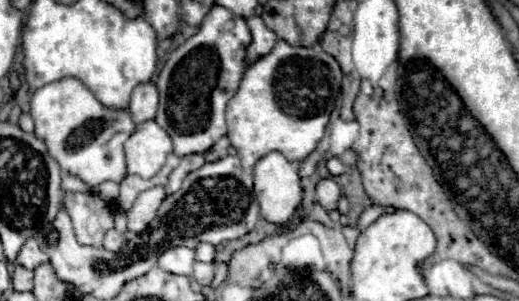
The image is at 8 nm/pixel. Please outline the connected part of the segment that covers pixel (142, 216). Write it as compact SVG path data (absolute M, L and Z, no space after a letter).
M151 187L151 189L143 191L135 199L133 207L127 211L127 229L133 233L145 231L145 227L155 219L157 209L165 197L167 195L165 195L163 187Z

